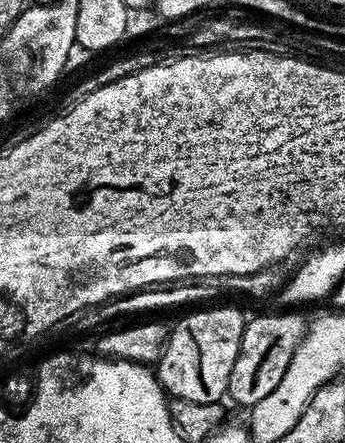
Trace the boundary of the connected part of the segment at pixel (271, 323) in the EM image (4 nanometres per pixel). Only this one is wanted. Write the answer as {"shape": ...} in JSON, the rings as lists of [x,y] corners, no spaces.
{"shape":[[[268,313],[265,317],[251,318],[242,335],[241,349],[230,372],[227,396],[236,405],[251,407],[262,403],[286,375],[286,367],[304,337],[306,321],[296,313]]]}

